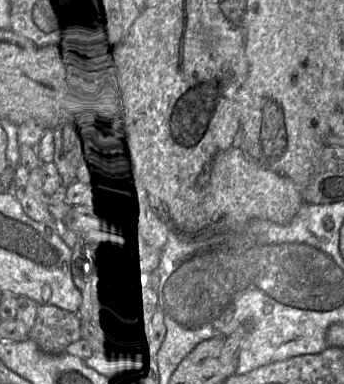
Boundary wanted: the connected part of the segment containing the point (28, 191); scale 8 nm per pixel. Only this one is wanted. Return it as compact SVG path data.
M42 167L33 169L27 185L17 197L28 217L52 228L63 238L63 233L67 229L61 221L57 221L49 212L51 196L47 195L43 190L42 177Z

